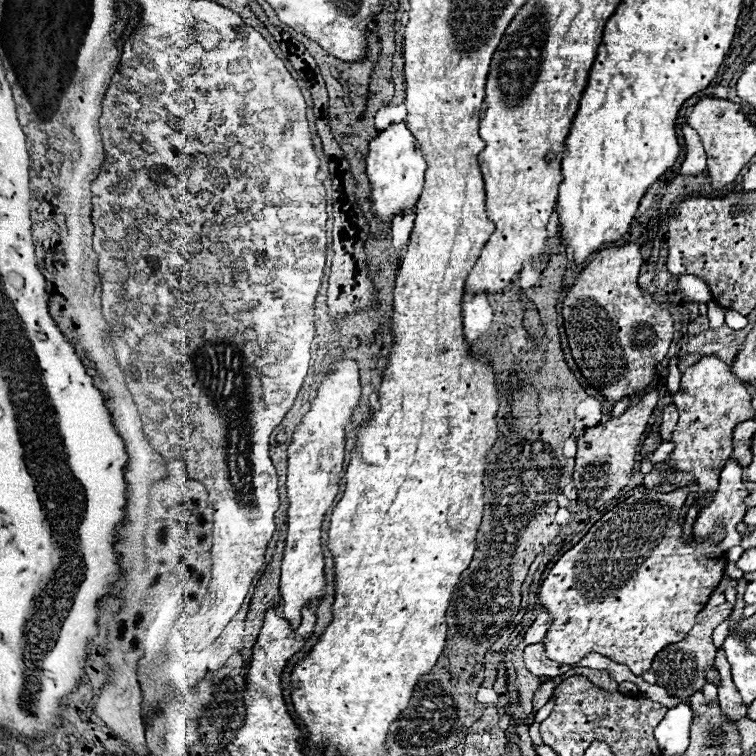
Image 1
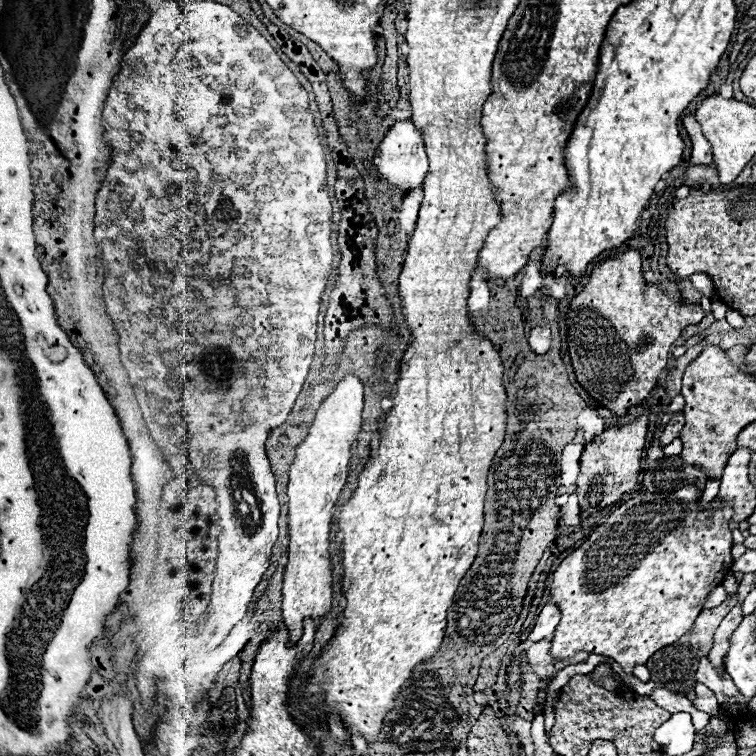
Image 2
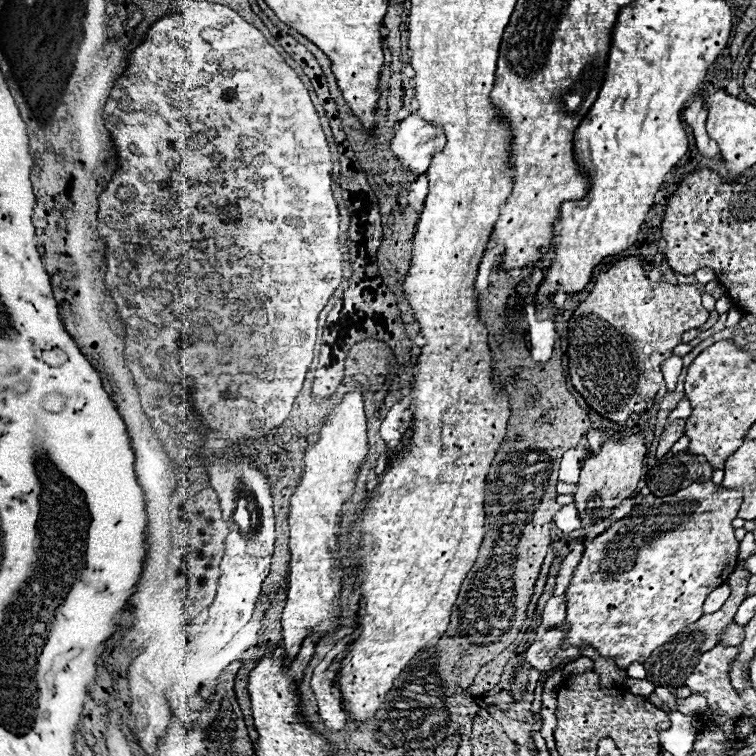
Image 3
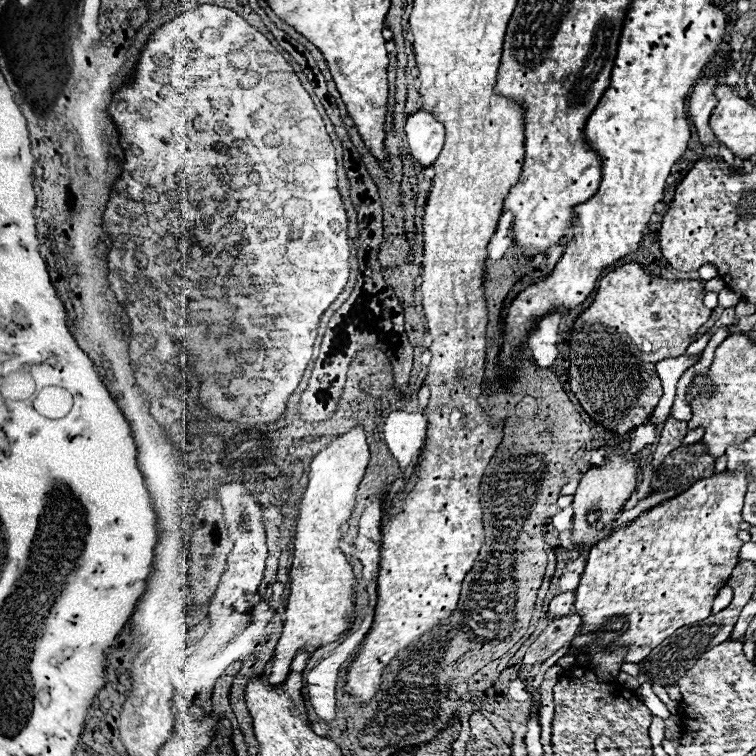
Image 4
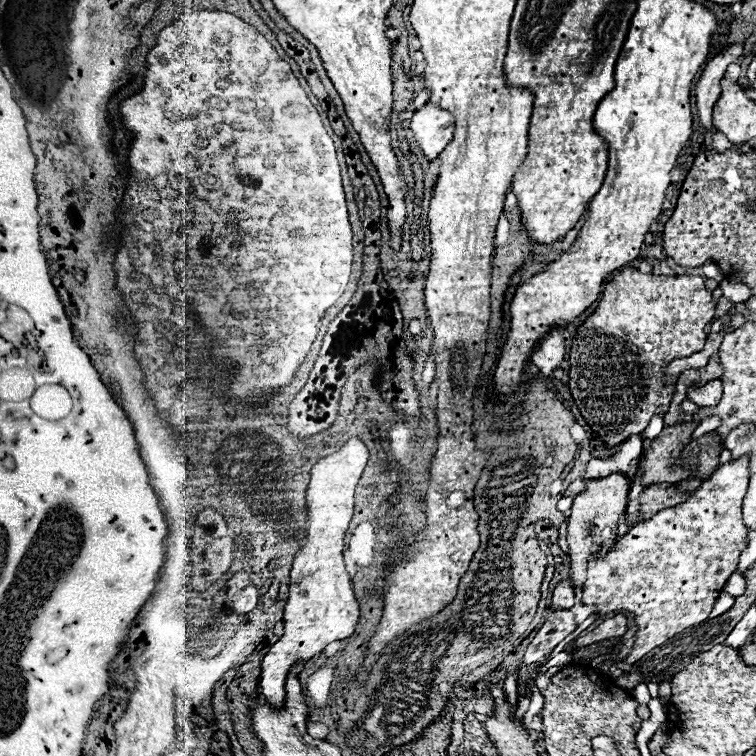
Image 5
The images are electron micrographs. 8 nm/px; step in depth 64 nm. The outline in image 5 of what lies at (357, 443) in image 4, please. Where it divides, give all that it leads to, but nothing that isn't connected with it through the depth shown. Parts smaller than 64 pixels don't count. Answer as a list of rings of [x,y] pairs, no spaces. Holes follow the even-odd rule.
[[[354,436],[346,442],[346,446],[340,446],[336,452],[324,456],[310,470],[310,484],[306,490],[306,538],[294,558],[292,570],[290,570],[290,594],[288,594],[288,602],[284,608],[284,634],[266,654],[266,658],[262,662],[262,674],[258,680],[260,694],[266,696],[266,700],[270,700],[270,704],[282,704],[284,682],[286,682],[290,668],[296,662],[300,662],[300,660],[308,662],[310,658],[320,654],[328,644],[348,638],[356,628],[358,602],[356,602],[356,596],[352,590],[352,578],[348,576],[346,564],[342,558],[342,540],[344,540],[344,532],[352,520],[354,488],[356,488],[358,480],[362,478],[366,462],[368,462],[368,448],[364,446],[364,442],[358,436]]]

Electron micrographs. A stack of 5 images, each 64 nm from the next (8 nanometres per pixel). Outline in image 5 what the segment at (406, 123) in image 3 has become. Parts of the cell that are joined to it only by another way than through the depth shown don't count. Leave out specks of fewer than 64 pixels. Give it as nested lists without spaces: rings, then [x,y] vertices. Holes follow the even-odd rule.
[[[426,104],[418,112],[414,112],[410,120],[410,130],[418,142],[420,152],[432,162],[450,142],[450,136],[454,132],[454,118],[440,108]]]

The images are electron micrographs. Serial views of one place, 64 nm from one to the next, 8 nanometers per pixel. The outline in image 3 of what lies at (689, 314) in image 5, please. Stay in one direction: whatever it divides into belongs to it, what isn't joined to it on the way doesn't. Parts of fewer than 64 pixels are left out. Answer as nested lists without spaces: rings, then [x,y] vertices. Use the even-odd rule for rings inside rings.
[[[628,256],[618,262],[608,264],[594,280],[594,288],[588,298],[584,298],[570,322],[568,322],[568,358],[570,358],[570,378],[572,386],[582,394],[586,404],[604,414],[618,424],[626,424],[632,414],[642,414],[648,410],[650,398],[658,394],[658,384],[662,382],[662,364],[672,356],[672,350],[682,342],[682,334],[690,328],[698,328],[708,320],[708,310],[704,310],[700,302],[700,290],[688,284],[668,284],[668,282],[652,282],[646,278],[640,258]]]

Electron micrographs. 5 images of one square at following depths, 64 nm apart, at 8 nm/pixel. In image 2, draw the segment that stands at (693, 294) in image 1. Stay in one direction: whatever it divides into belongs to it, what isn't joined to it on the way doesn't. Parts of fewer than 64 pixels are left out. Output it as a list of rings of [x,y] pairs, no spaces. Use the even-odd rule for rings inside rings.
[[[692,274],[690,282],[692,282],[692,288],[698,290],[702,296],[712,298],[712,280],[708,278],[708,274]]]

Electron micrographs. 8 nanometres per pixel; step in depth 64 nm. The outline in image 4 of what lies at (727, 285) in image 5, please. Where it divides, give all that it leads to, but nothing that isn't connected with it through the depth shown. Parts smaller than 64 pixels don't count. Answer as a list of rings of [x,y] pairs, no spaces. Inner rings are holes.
[[[724,288],[724,290],[718,294],[718,306],[722,306],[722,308],[732,308],[732,306],[736,306],[740,300],[742,300],[740,294],[732,292],[730,288]]]

